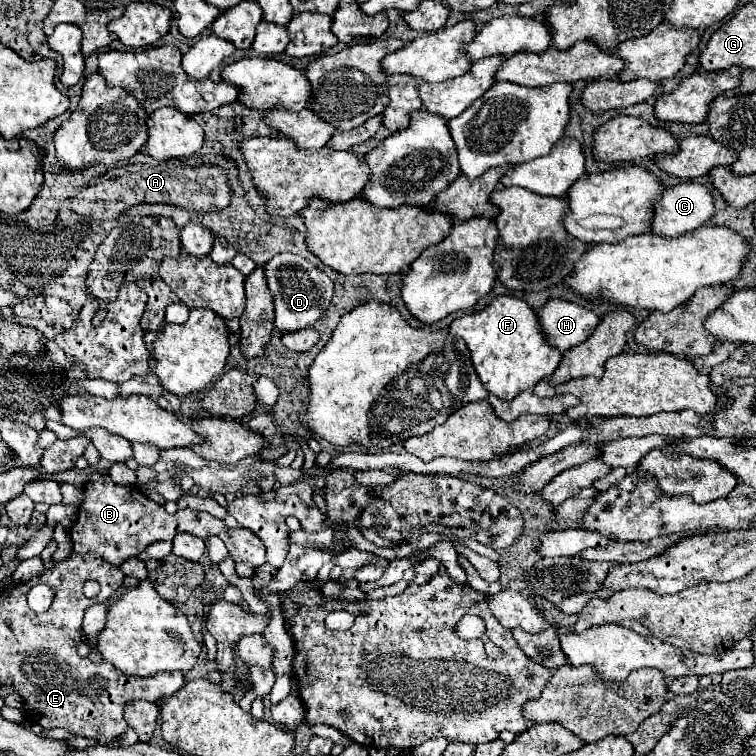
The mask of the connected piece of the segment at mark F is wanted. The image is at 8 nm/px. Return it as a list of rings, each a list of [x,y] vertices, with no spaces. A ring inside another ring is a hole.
[[[498,296],[482,312],[456,318],[448,332],[466,342],[482,386],[500,400],[512,400],[540,380],[548,380],[562,360],[562,352],[544,342],[536,312],[512,296]]]

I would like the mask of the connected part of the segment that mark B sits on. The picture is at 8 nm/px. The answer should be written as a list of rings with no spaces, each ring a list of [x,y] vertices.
[[[92,474],[88,480],[84,488],[84,502],[80,504],[78,510],[78,520],[70,528],[70,538],[76,554],[94,554],[118,566],[122,564],[122,560],[138,556],[140,552],[146,550],[146,546],[154,542],[172,540],[178,532],[188,532],[200,536],[202,540],[218,536],[226,544],[232,560],[246,560],[252,562],[254,566],[262,566],[266,562],[264,544],[262,540],[258,540],[258,536],[254,536],[254,532],[246,528],[228,528],[222,520],[206,512],[194,512],[190,508],[178,510],[176,514],[168,514],[164,506],[150,500],[136,486],[118,486],[110,478],[104,478],[102,474]]]

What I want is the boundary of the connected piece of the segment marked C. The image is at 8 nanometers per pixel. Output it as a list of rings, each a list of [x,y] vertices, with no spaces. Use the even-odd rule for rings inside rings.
[[[682,182],[672,188],[666,188],[660,200],[656,200],[654,214],[652,214],[654,220],[650,222],[650,232],[662,238],[674,238],[674,236],[700,228],[704,222],[710,220],[712,214],[714,214],[714,202],[712,202],[712,194],[708,192],[708,188],[696,182]]]

